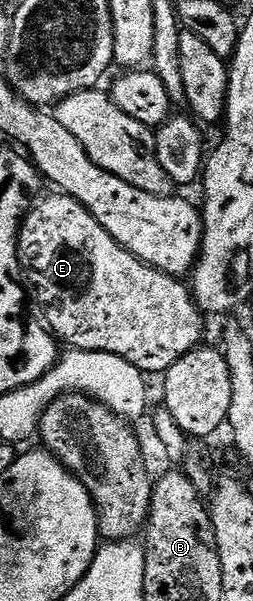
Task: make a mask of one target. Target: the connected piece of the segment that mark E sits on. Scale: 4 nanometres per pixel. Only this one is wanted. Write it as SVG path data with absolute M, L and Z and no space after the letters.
M62 193L55 195L44 194L28 211L25 218L21 220L19 228L19 266L25 272L25 287L29 292L29 299L32 304L39 306L42 322L48 331L55 336L60 344L77 351L100 351L101 353L113 353L129 365L133 365L138 371L149 373L166 372L181 357L185 357L189 352L194 351L196 347L204 342L203 339L203 319L204 312L200 311L199 304L196 303L194 294L183 284L182 278L166 275L164 271L158 271L155 267L150 267L147 263L142 263L136 255L129 253L123 246L116 241L112 235L105 233L105 229L97 220L82 207L73 197Z

